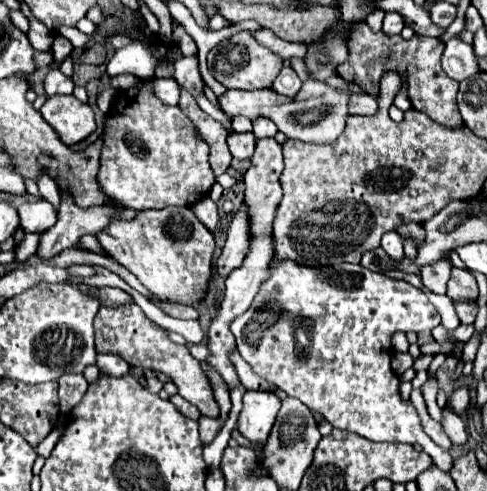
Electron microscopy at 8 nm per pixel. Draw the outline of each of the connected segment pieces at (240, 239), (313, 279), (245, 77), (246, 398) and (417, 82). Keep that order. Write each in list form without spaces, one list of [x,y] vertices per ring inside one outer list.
[[[245,204],[233,214],[229,232],[227,232],[227,242],[217,258],[217,276],[227,278],[235,268],[241,266],[241,260],[245,258],[245,252],[249,250],[249,230],[247,230],[247,212]]]
[[[273,260],[271,264],[271,280],[265,282],[265,288],[261,288],[261,292],[255,296],[251,308],[237,316],[229,330],[233,332],[235,336],[235,342],[237,342],[237,350],[239,354],[243,356],[243,360],[253,368],[253,372],[257,376],[261,376],[263,380],[267,380],[269,384],[273,384],[275,388],[283,390],[287,396],[293,396],[297,400],[301,400],[305,406],[309,406],[309,410],[313,412],[319,412],[327,422],[333,424],[333,428],[339,428],[339,430],[347,430],[347,432],[355,432],[367,440],[373,440],[373,442],[405,442],[405,444],[421,444],[423,450],[433,458],[433,462],[443,470],[443,472],[449,472],[451,468],[451,456],[447,450],[443,450],[441,446],[437,446],[425,432],[423,432],[423,426],[421,426],[421,418],[415,410],[415,406],[411,402],[405,402],[401,398],[401,392],[399,392],[399,378],[397,374],[391,370],[389,366],[389,358],[391,358],[391,334],[395,332],[423,332],[423,330],[433,330],[435,326],[441,324],[441,316],[437,312],[437,308],[429,302],[429,298],[425,296],[423,290],[419,288],[413,288],[411,284],[403,282],[403,280],[391,280],[379,272],[371,272],[359,264],[339,264],[339,266],[323,266],[323,268],[305,268],[305,266],[297,266],[297,264],[277,264]]]
[[[249,30],[235,32],[231,38],[221,40],[215,48],[207,54],[207,66],[217,82],[221,82],[225,88],[237,88],[237,90],[259,90],[259,88],[271,88],[277,74],[283,68],[283,58],[273,54],[269,48],[261,46]]]
[[[247,390],[243,394],[243,410],[239,414],[237,430],[249,442],[265,444],[279,408],[281,408],[281,402],[275,394]]]
[[[365,22],[358,23],[349,30],[349,58],[347,62],[339,64],[337,74],[343,80],[357,82],[369,96],[379,96],[379,82],[381,76],[389,70],[397,72],[399,76],[407,76],[407,96],[415,110],[425,112],[429,118],[437,120],[443,126],[457,128],[463,124],[455,94],[457,94],[457,82],[451,80],[443,68],[441,68],[441,54],[445,50],[445,44],[437,38],[425,38],[425,36],[413,36],[411,40],[403,40],[401,36],[387,36],[385,32],[373,32]]]

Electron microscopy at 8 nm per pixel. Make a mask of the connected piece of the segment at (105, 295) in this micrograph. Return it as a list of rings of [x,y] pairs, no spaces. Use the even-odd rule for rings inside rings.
[[[89,288],[95,292],[95,296],[101,300],[103,306],[113,306],[113,304],[129,304],[133,298],[123,292],[121,288]]]

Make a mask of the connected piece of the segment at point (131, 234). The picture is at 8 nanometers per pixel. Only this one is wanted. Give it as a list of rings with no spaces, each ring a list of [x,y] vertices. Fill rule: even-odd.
[[[189,206],[139,210],[133,220],[115,218],[105,230],[95,234],[95,238],[113,260],[133,272],[157,298],[167,298],[185,306],[203,300],[203,292],[209,282],[215,238],[207,226],[197,220]]]

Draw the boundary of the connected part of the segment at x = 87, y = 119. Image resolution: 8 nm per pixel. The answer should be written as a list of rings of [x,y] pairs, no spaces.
[[[75,96],[47,98],[47,102],[41,106],[41,114],[67,146],[85,140],[95,130],[91,106],[81,104]]]

